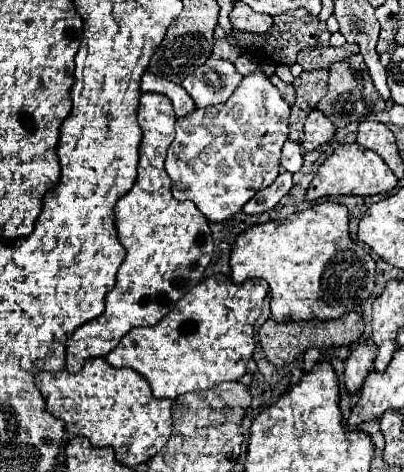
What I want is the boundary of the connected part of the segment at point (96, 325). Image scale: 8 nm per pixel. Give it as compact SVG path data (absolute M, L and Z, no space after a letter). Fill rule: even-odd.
M144 93L138 107L138 125L142 129L140 161L136 185L116 203L118 239L126 249L126 259L118 269L114 289L106 295L102 317L84 323L66 343L66 369L78 373L84 361L106 357L120 339L134 327L158 323L178 299L202 281L212 259L212 235L208 221L192 201L176 201L170 191L170 179L164 171L166 149L174 139L176 115L166 95Z

